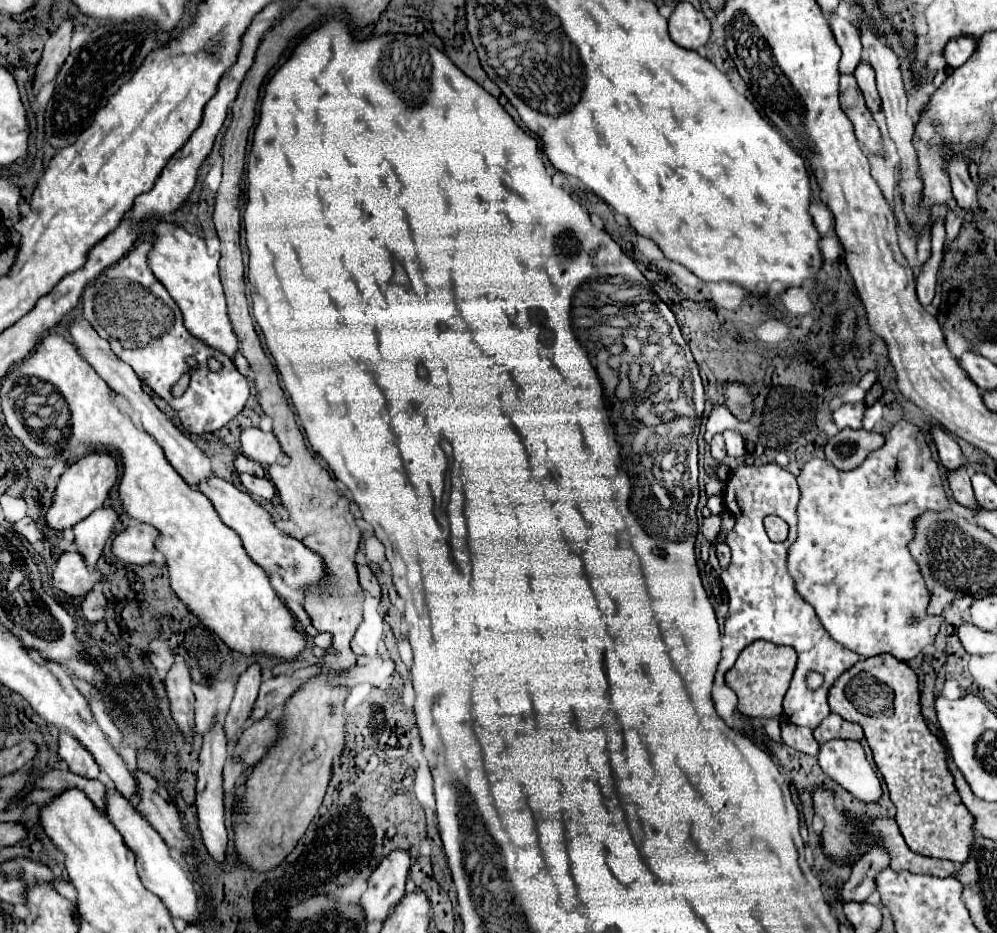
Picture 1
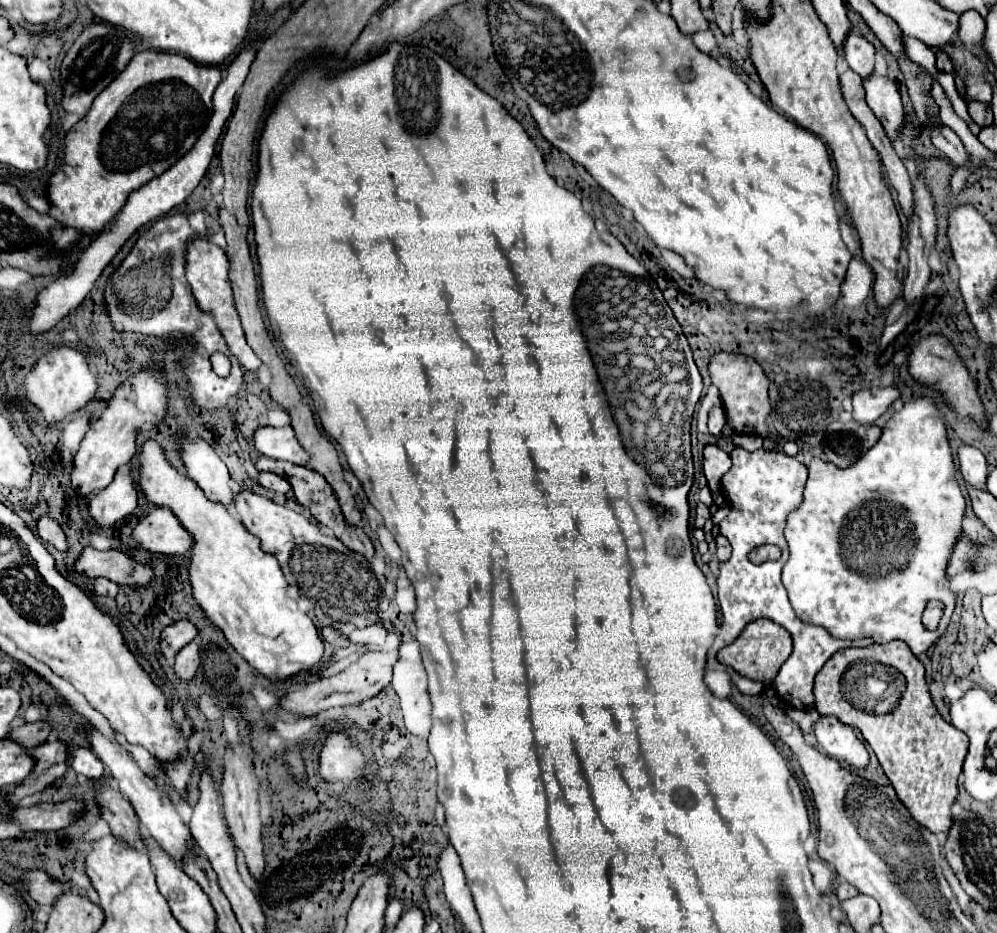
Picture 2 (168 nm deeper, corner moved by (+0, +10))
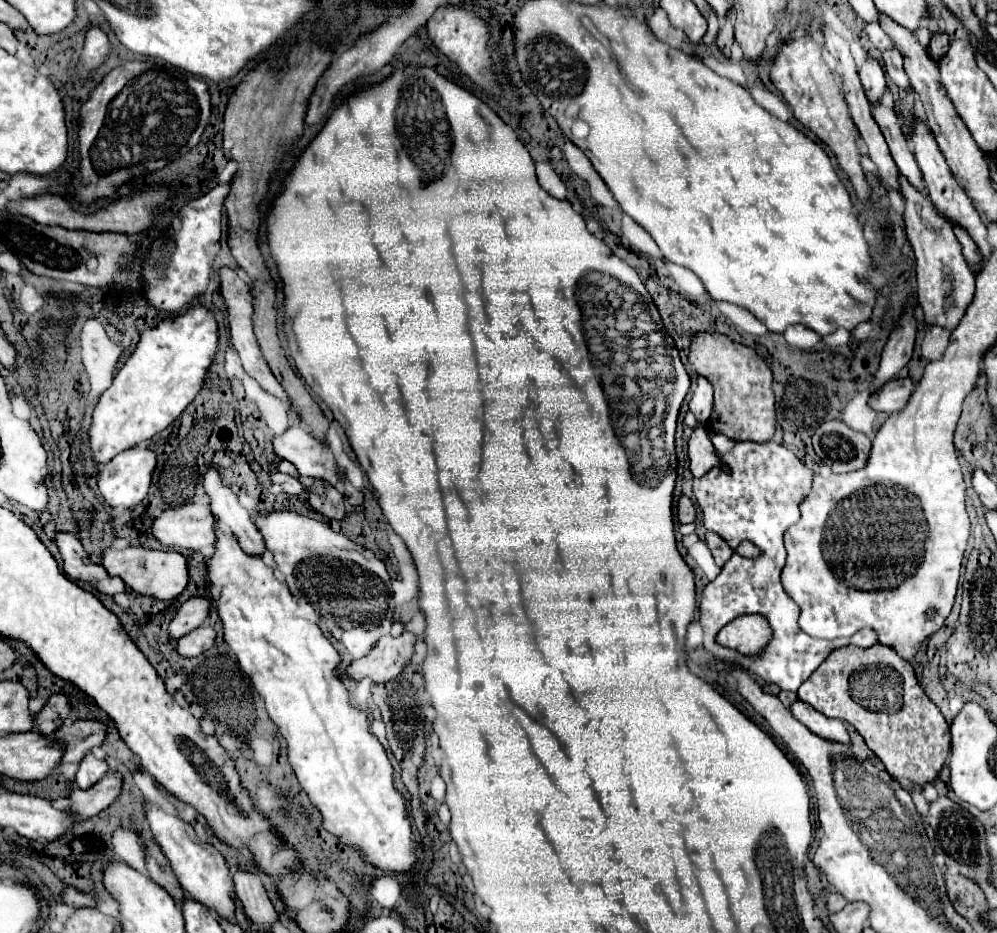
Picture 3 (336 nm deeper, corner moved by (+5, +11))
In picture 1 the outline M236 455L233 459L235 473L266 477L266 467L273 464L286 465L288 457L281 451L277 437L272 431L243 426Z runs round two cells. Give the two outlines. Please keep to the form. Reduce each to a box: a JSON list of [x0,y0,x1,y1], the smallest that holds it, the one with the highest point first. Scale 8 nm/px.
[[236,427,288,468],[233,452,266,477]]

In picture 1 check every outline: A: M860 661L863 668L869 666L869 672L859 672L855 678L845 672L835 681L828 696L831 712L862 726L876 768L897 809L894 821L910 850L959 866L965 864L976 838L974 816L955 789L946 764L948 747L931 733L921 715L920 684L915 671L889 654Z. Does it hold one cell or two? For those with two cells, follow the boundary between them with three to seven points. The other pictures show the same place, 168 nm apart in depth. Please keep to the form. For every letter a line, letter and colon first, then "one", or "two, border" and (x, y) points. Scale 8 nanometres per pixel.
A: one

